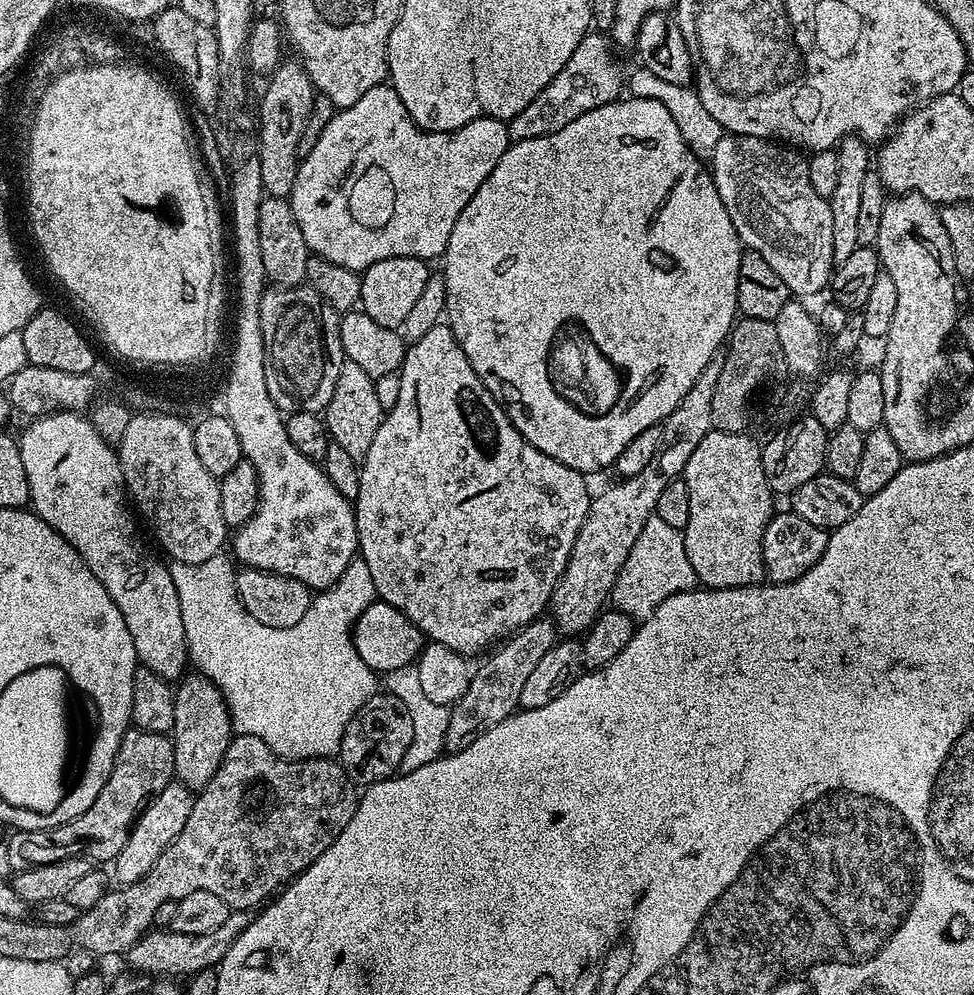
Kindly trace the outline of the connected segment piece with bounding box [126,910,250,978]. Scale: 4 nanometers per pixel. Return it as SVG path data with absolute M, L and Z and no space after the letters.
M244 910L229 911L222 926L206 934L178 934L171 930L152 930L145 934L126 954L126 960L133 964L135 971L150 976L165 978L187 978L203 968L216 968L222 962L226 950L234 946L238 934L248 924L249 913Z

